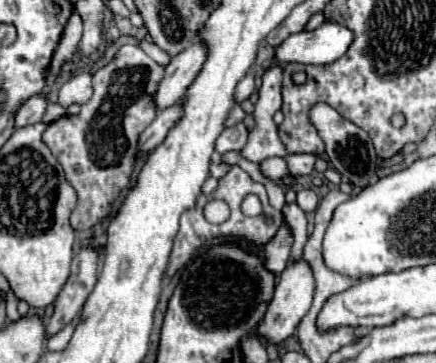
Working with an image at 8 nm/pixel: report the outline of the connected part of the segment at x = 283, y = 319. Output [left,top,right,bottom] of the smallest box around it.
[257,260,315,346]

